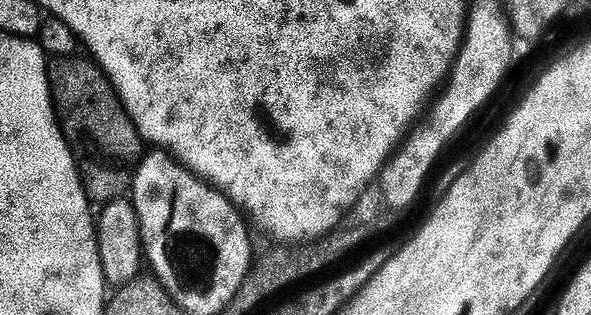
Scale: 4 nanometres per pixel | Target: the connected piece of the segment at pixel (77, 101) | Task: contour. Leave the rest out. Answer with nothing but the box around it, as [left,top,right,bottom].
[49,55,143,206]

